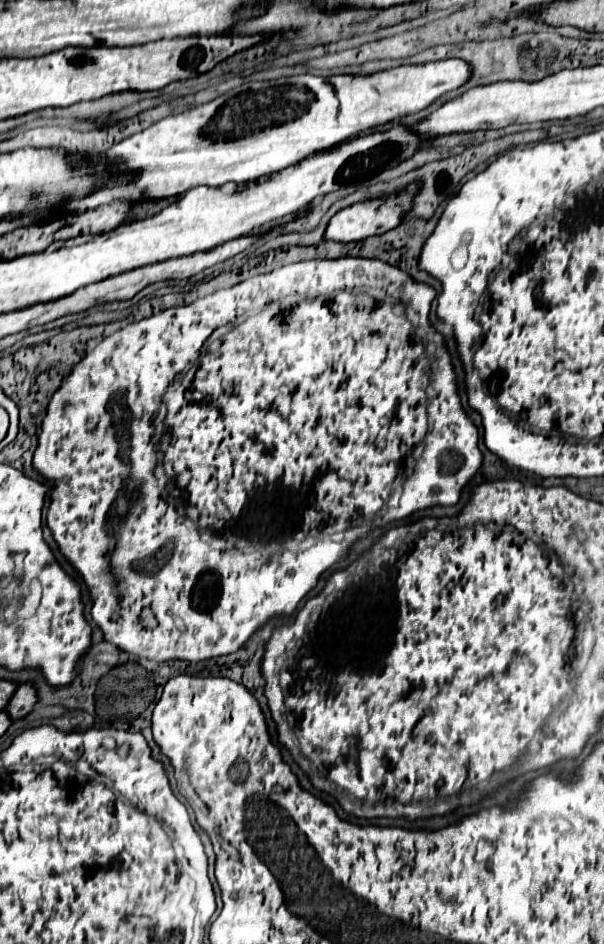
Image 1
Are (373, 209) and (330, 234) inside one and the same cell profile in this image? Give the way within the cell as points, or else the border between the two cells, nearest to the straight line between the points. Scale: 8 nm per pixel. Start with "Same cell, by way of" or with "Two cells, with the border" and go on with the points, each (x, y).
Same cell, by way of (352, 227)

